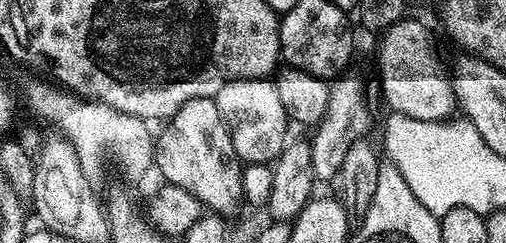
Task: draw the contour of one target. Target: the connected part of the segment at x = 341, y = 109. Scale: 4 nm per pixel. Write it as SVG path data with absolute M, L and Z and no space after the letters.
M340 75L330 82L327 110L318 121L315 137L310 138L313 151L313 171L316 182L329 183L333 175L337 175L337 167L345 159L345 151L353 147L353 143L364 140L371 129L371 105L367 102L367 89L359 77Z

